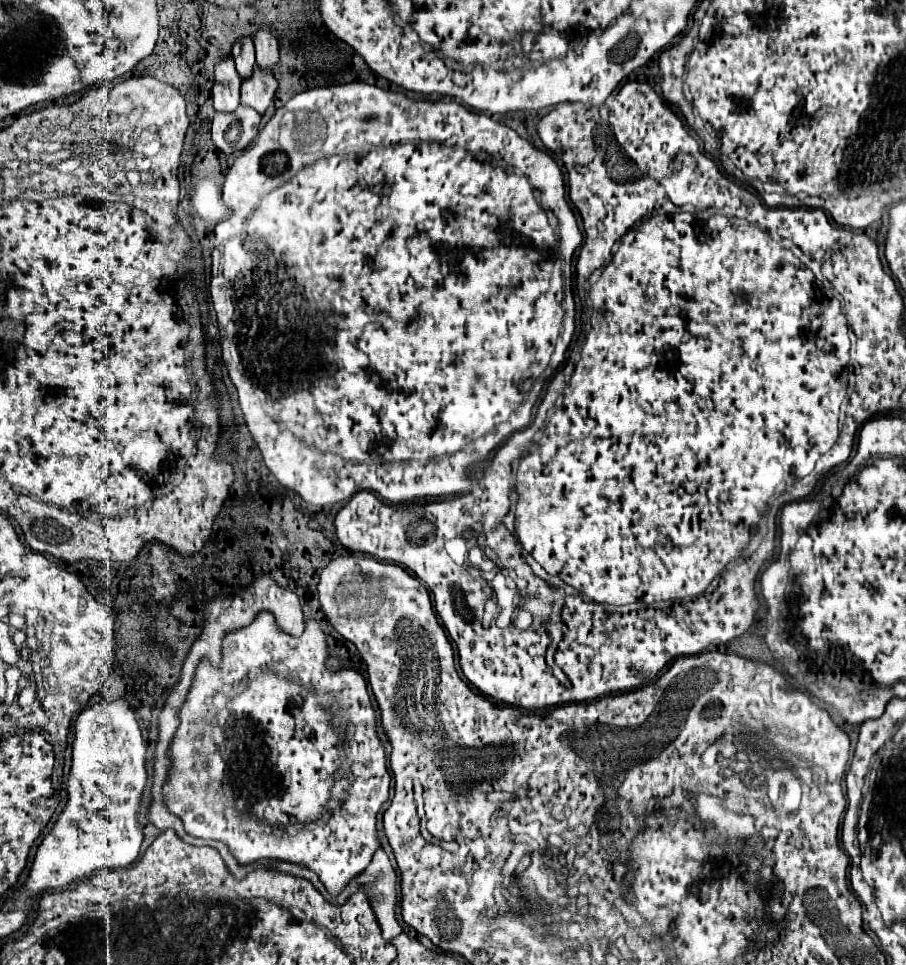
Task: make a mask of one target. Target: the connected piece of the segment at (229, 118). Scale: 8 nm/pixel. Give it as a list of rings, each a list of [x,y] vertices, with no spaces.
[[[239,105],[235,113],[215,113],[211,139],[221,153],[239,153],[247,149],[247,145],[251,145],[251,141],[255,139],[259,131],[259,121],[261,115],[255,109],[243,105]]]

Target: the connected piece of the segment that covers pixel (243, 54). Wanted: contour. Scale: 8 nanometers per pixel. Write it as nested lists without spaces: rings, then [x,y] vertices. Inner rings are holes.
[[[243,37],[241,41],[237,41],[233,45],[233,53],[231,53],[235,65],[237,65],[237,73],[239,77],[245,81],[251,77],[253,69],[255,69],[255,47],[253,47],[253,39],[251,37]]]

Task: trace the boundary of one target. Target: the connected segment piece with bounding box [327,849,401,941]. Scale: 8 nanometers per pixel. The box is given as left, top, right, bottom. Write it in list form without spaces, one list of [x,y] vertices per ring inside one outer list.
[[[379,849],[375,853],[369,867],[359,877],[355,877],[355,881],[351,881],[351,885],[347,885],[343,893],[339,893],[337,897],[329,895],[327,901],[335,903],[335,905],[343,905],[359,887],[363,887],[367,891],[367,899],[373,905],[373,913],[375,913],[377,923],[379,923],[379,927],[383,931],[383,939],[389,941],[395,935],[399,935],[401,925],[395,919],[397,873],[391,867],[391,863],[389,863],[383,849]]]

